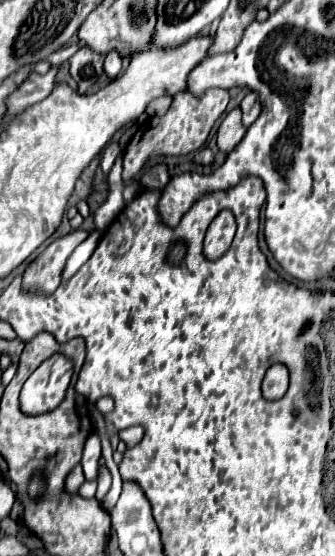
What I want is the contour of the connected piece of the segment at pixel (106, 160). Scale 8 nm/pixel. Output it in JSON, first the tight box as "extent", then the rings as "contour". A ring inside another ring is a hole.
{"extent":[101,142,121,176],"contour":[[[111,142],[111,144],[105,148],[103,156],[101,156],[101,170],[103,170],[103,174],[105,174],[105,176],[109,174],[111,166],[113,166],[113,164],[115,164],[115,160],[117,160],[117,150],[121,150],[121,148],[119,148],[119,144]]]}

